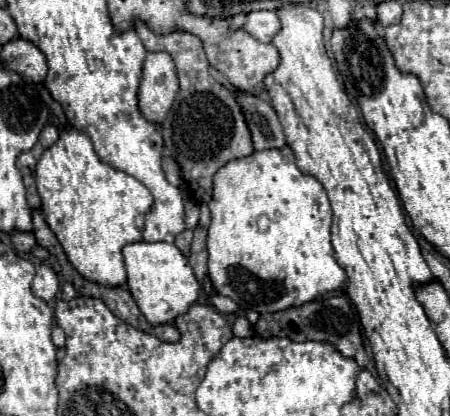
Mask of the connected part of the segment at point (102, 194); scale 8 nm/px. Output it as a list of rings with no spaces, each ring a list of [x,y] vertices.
[[[62,130],[56,144],[44,150],[36,164],[36,188],[42,198],[42,214],[62,244],[72,266],[86,278],[104,286],[126,282],[122,246],[142,240],[144,216],[152,206],[152,194],[136,178],[100,162],[86,134]]]

